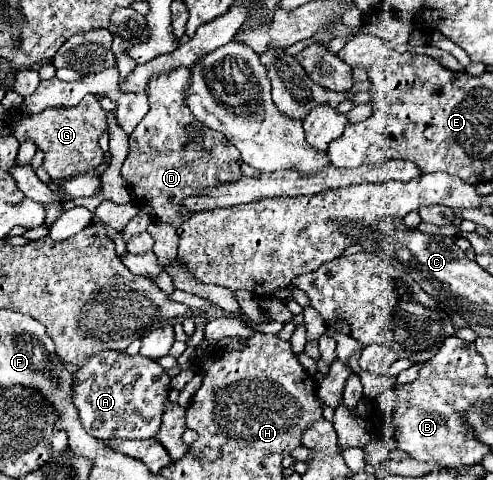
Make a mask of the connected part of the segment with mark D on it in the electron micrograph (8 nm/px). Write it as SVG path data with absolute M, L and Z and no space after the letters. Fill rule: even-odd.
M184 66L154 74L150 78L146 88L150 112L130 134L130 150L134 152L128 154L122 166L122 176L130 186L134 204L140 210L150 210L154 220L172 224L174 228L186 220L182 214L178 214L178 206L186 194L242 178L238 148L230 144L222 134L202 126L190 114L190 110L182 106L182 90L186 88L186 78L190 78L190 70Z

